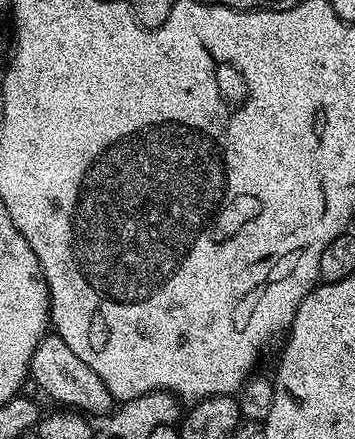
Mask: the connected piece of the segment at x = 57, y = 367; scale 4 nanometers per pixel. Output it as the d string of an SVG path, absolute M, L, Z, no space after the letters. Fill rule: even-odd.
M45 333L42 341L38 341L38 349L34 349L34 357L28 366L28 374L31 382L36 382L36 387L40 391L45 391L56 403L61 403L61 408L75 409L77 412L85 413L87 416L100 415L104 417L113 410L114 400L110 389L66 341L55 333Z

